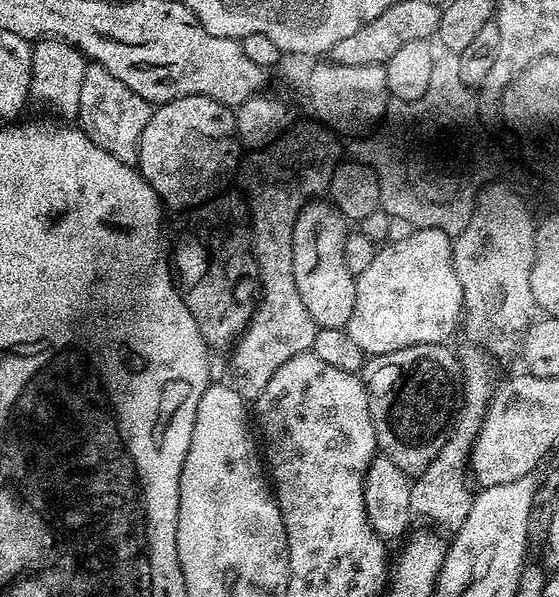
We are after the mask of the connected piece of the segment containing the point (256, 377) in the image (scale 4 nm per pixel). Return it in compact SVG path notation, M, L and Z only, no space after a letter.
M273 187L257 189L254 202L253 193L245 193L253 222L253 244L261 286L255 314L230 350L231 361L229 357L230 380L245 399L259 397L269 379L273 379L277 367L289 363L293 355L311 352L313 347L317 327L297 292L297 279L293 279L293 227L306 199L305 191L285 191L285 195L281 195L281 191Z

